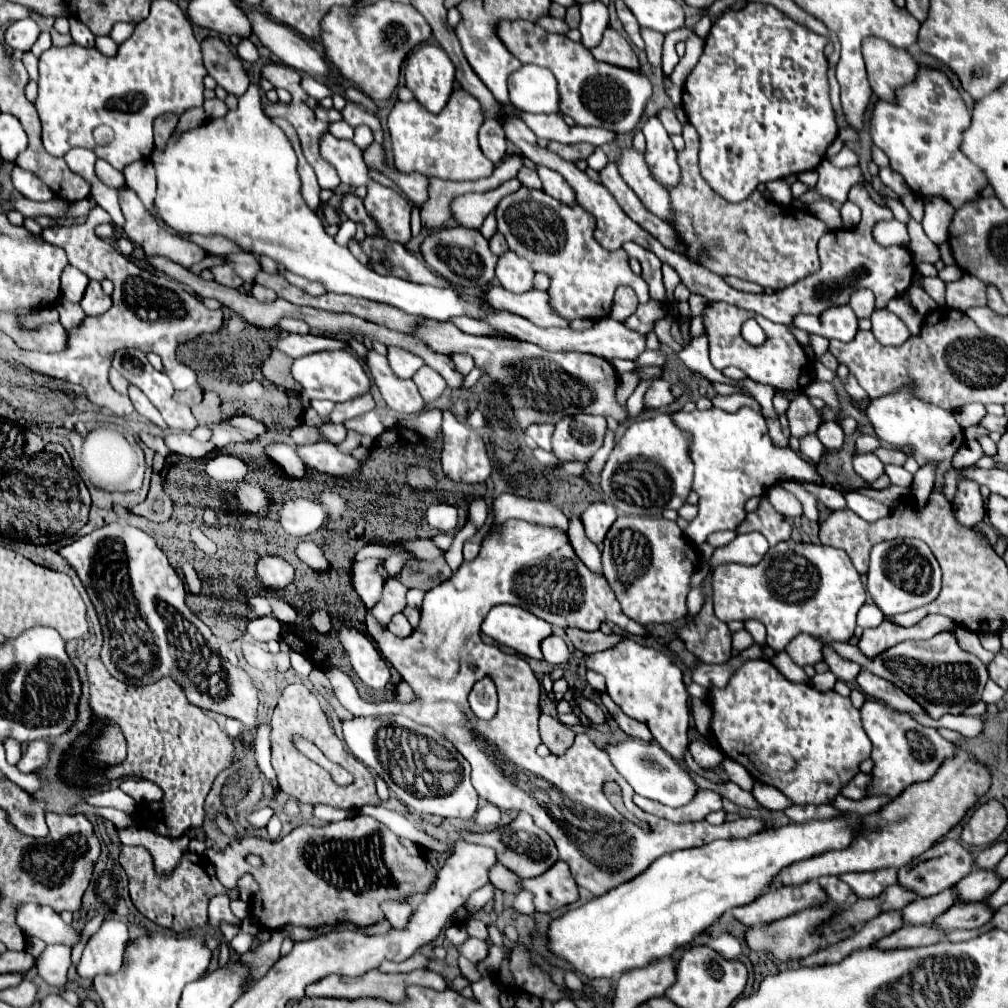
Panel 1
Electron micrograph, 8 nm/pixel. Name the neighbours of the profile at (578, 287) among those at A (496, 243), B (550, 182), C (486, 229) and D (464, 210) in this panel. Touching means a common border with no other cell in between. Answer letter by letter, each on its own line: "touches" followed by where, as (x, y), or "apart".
A: touches (504, 238)
B: touches (557, 199)
C: touches (496, 219)
D: touches (502, 200)

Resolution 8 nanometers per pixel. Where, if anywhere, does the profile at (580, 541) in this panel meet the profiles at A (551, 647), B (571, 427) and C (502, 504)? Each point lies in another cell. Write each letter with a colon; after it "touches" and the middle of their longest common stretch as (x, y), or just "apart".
A: apart
B: apart
C: touches (568, 528)

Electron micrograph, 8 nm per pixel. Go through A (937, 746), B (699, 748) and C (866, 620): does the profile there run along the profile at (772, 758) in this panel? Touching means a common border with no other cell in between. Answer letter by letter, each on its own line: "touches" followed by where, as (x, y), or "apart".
A: touches (865, 732)
B: touches (717, 745)
C: apart

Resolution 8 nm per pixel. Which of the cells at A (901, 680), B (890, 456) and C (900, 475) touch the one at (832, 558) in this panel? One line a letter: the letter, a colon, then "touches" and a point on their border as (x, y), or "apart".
A: touches (837, 641)
B: apart
C: apart

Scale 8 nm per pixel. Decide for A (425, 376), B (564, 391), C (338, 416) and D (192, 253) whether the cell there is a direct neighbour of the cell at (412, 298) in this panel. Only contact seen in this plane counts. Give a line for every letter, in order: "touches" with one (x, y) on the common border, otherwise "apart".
A: apart
B: touches (437, 320)
C: apart
D: touches (169, 228)

